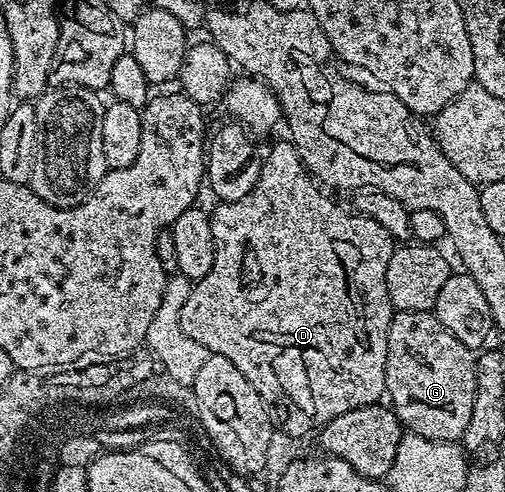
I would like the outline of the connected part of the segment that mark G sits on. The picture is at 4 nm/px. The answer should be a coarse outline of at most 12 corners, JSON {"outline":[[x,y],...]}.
{"outline":[[434,311],[394,313],[389,400],[414,435],[473,418],[469,354]]}

